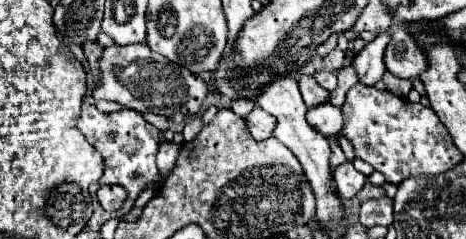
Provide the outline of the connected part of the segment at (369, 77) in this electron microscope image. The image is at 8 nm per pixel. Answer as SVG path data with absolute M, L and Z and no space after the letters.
M380 32L380 34L376 34L376 38L372 42L368 42L364 46L362 52L356 54L354 68L356 68L358 78L360 78L362 84L372 86L386 72L386 66L384 66L382 58L384 58L388 42L390 42L390 32Z

